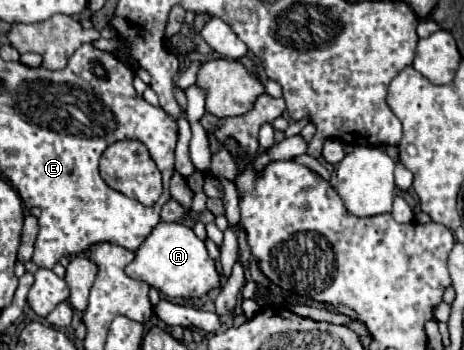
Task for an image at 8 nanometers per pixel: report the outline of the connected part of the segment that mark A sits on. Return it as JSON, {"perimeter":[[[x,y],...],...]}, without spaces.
{"perimeter":[[[160,222],[134,252],[134,260],[124,268],[124,272],[134,280],[150,284],[168,298],[198,298],[220,284],[216,262],[208,256],[204,242],[196,238],[192,228],[180,222]]]}

